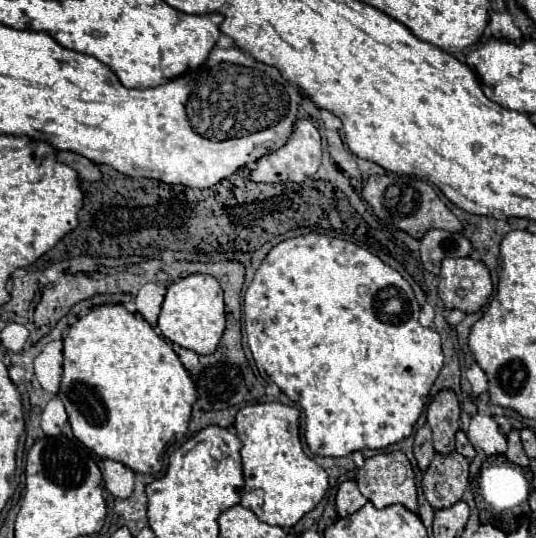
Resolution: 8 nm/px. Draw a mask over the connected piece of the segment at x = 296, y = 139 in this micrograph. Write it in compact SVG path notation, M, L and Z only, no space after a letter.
M299 119L295 125L295 133L275 153L269 153L257 161L257 167L251 173L251 179L261 183L279 183L279 181L293 181L293 183L303 183L307 177L315 175L315 171L321 165L321 137L315 125L309 119Z

